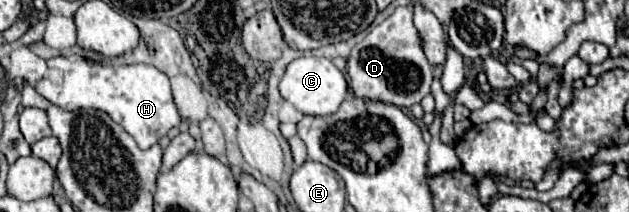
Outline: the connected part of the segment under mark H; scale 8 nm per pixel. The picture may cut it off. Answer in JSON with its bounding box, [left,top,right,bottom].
[35,58,181,150]

